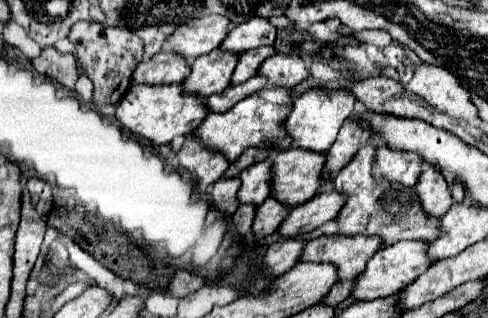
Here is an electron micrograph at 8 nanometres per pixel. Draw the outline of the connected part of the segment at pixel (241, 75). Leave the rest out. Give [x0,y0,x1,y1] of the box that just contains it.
[232,46,276,84]

